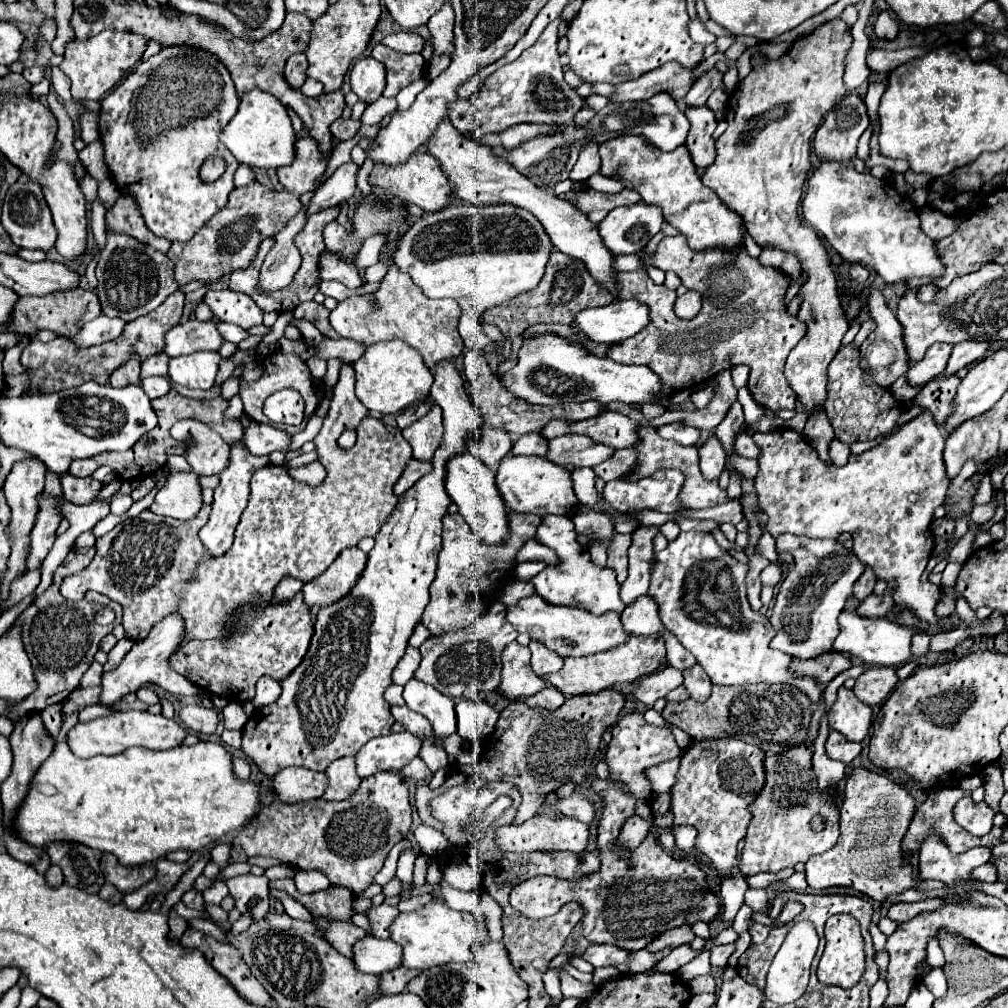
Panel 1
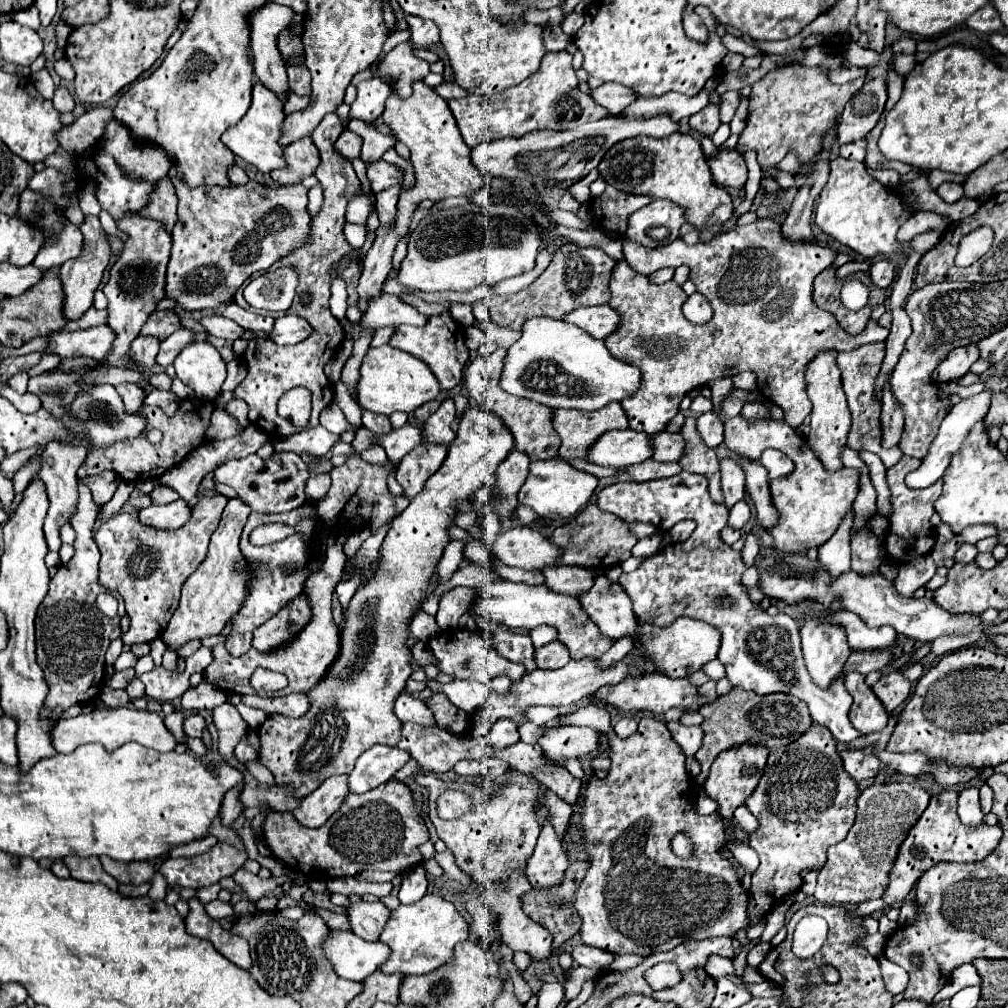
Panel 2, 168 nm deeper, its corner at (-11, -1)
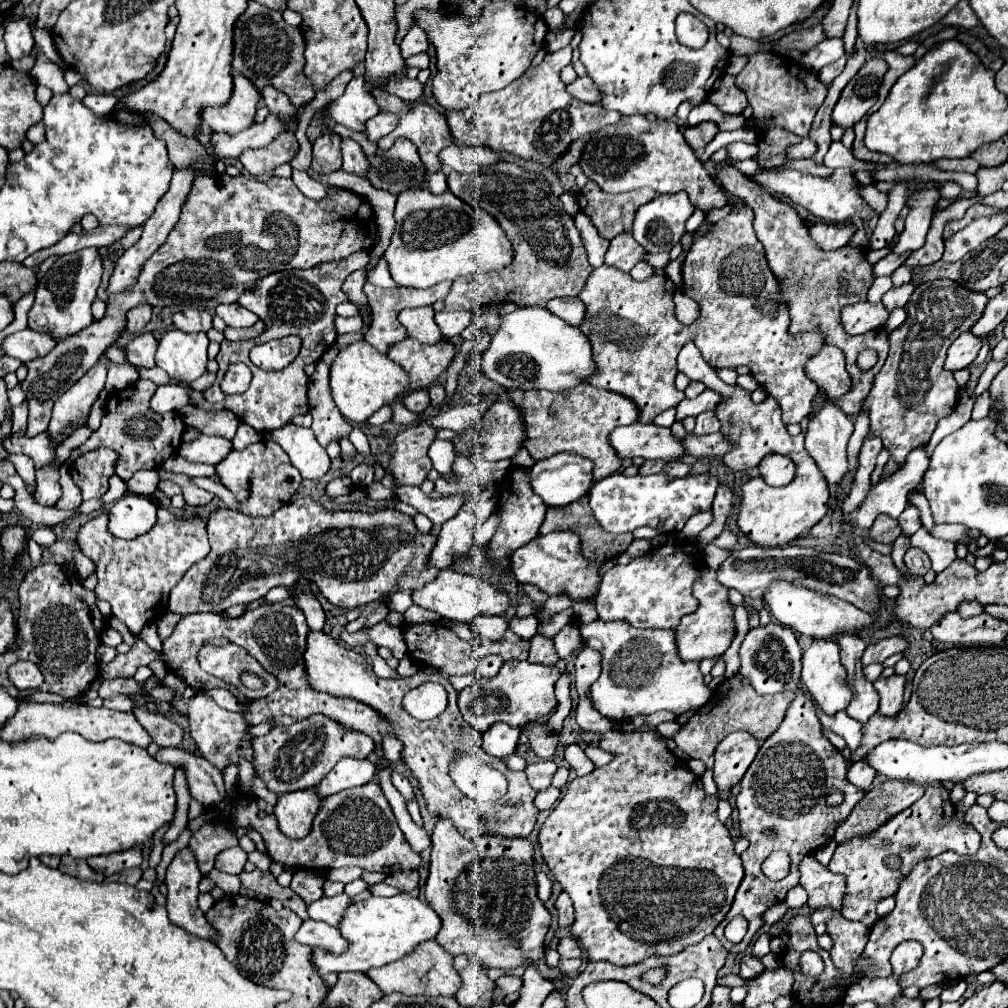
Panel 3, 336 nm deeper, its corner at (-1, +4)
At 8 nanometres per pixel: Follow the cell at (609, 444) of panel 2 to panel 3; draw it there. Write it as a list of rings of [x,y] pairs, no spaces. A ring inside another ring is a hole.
[[[631,424],[619,426],[611,432],[609,444],[615,448],[619,458],[659,458],[675,460],[683,456],[681,440],[677,440],[669,428],[655,424]]]

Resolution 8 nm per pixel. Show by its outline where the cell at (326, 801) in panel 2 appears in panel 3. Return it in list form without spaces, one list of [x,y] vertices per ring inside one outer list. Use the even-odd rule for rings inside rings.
[[[307,788],[307,792],[283,794],[273,810],[279,820],[281,832],[289,838],[307,836],[315,812],[319,810],[319,804],[321,804],[321,796],[317,796],[317,788]]]

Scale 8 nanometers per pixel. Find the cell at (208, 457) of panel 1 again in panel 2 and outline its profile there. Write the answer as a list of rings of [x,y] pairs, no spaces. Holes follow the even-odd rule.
[[[273,453],[269,459],[261,459],[259,455],[247,455],[237,461],[227,461],[215,469],[215,481],[225,483],[237,491],[237,497],[251,507],[251,511],[273,515],[273,513],[289,513],[301,507],[305,497],[305,483],[309,479],[309,467],[297,457],[297,453]]]

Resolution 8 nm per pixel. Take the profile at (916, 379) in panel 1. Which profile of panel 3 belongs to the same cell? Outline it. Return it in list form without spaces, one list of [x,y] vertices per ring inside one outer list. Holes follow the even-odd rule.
[[[963,332],[963,334],[951,344],[951,348],[947,350],[945,368],[951,370],[951,372],[961,370],[961,368],[967,368],[967,366],[975,360],[981,344],[983,344],[983,340],[979,340],[977,336],[973,336],[971,332]]]

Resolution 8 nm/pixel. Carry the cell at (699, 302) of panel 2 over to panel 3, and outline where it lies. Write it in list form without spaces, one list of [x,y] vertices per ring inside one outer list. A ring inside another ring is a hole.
[[[677,290],[675,292],[675,312],[677,312],[677,320],[681,324],[693,324],[699,318],[699,304],[689,298],[685,292]]]

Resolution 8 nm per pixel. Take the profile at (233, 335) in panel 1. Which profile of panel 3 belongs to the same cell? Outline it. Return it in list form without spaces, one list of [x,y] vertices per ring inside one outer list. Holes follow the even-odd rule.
[[[187,308],[173,314],[173,324],[183,332],[207,332],[213,328],[213,316],[207,310]]]

